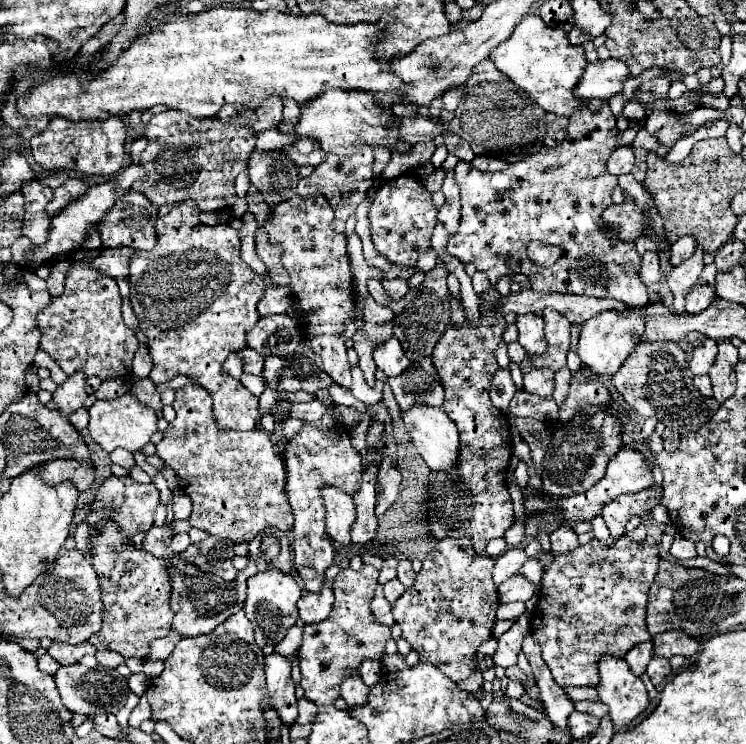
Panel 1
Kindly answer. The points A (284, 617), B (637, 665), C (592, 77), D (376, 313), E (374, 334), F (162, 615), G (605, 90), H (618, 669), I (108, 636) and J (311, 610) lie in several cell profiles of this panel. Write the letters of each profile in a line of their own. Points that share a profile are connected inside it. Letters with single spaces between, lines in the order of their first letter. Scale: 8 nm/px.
A
B
C G
D
E
F I
H
J

